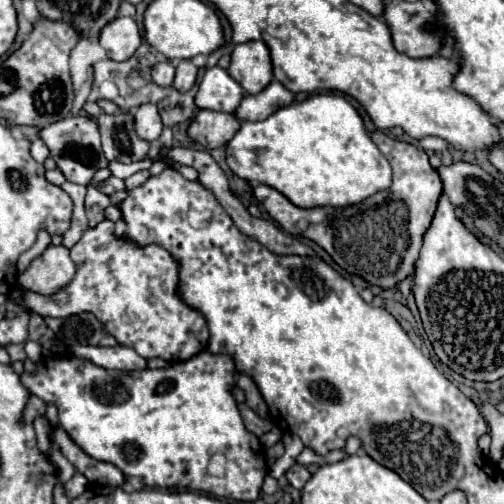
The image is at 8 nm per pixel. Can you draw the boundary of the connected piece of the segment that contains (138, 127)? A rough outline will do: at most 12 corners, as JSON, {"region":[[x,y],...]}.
{"region":[[154,104],[134,112],[134,130],[142,140],[156,140],[162,120]]}

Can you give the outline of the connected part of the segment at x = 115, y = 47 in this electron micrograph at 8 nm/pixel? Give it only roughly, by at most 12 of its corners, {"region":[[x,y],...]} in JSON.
{"region":[[116,18],[100,32],[112,60],[128,60],[142,34],[134,18]]}

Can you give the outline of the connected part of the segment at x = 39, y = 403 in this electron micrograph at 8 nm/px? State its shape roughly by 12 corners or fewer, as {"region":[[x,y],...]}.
{"region":[[30,396],[22,420],[34,422],[34,418],[46,412],[44,400]]}

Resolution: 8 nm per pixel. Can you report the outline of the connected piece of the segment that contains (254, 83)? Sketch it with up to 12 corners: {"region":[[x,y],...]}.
{"region":[[262,40],[236,44],[228,74],[258,94],[272,80]]}

